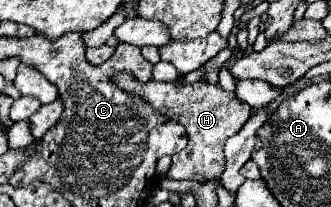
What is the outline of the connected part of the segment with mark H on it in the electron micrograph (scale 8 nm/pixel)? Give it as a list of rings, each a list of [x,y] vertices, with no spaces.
[[[118,72],[118,76],[114,76],[114,84],[118,84],[118,88],[126,88],[128,92],[134,92],[134,96],[142,96],[142,100],[148,100],[154,110],[158,110],[164,116],[170,116],[172,120],[178,120],[178,124],[186,128],[188,146],[180,154],[172,156],[172,166],[166,174],[168,178],[208,182],[208,180],[218,180],[218,176],[222,176],[222,168],[226,166],[226,156],[222,152],[224,142],[239,132],[250,118],[252,108],[248,104],[234,96],[222,100],[220,88],[208,82],[176,86],[174,82],[152,80],[144,84],[134,80],[130,72]]]

